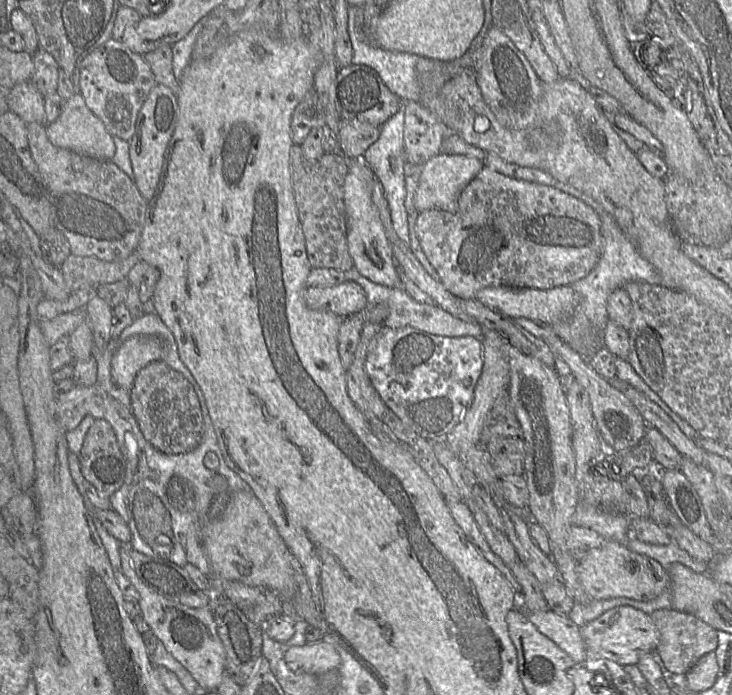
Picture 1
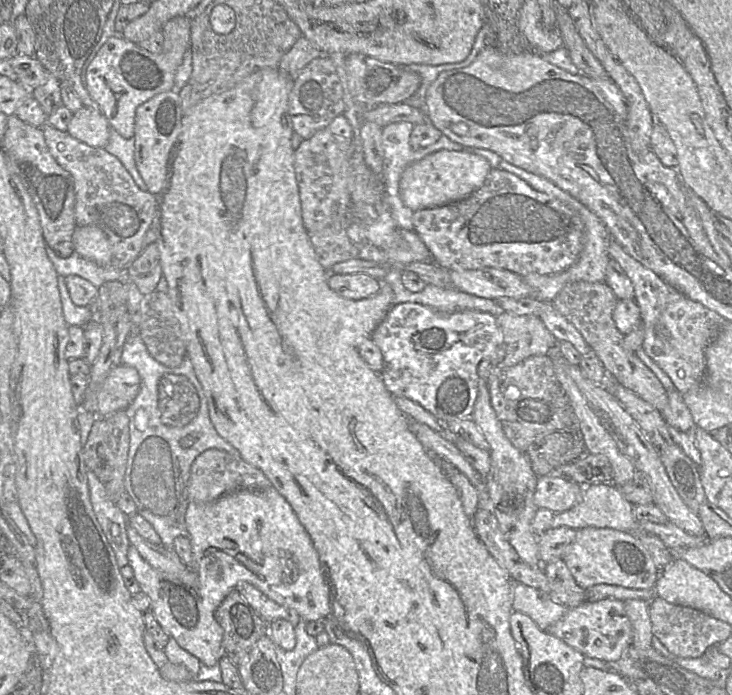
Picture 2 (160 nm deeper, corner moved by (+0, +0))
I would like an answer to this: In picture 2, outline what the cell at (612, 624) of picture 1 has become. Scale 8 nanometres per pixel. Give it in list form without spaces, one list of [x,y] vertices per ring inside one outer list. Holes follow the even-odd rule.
[[[614,598],[585,602],[569,608],[565,615],[551,625],[546,632],[578,650],[585,657],[607,663],[618,661],[632,645],[632,625],[625,611],[624,601]]]

